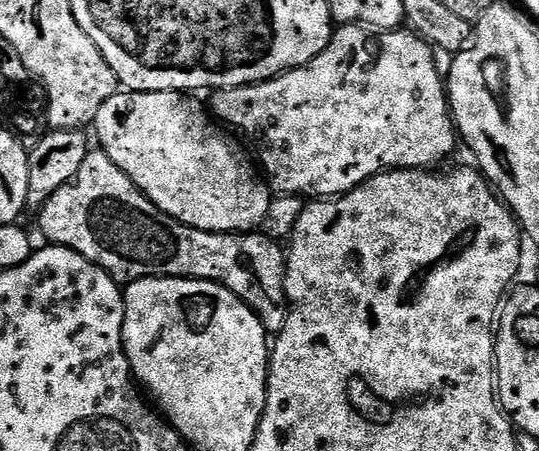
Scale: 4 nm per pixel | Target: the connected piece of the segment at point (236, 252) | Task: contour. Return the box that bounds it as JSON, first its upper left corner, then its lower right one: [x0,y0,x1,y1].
[39,151,289,335]

